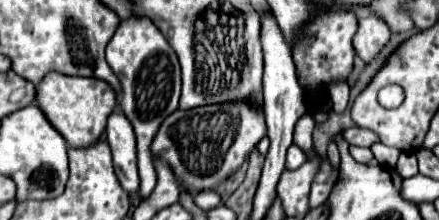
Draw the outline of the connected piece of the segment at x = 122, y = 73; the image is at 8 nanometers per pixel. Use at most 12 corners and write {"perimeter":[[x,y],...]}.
{"perimeter":[[121,20],[107,62],[135,128],[139,194],[157,184],[149,144],[177,110],[177,54],[151,22]]}

